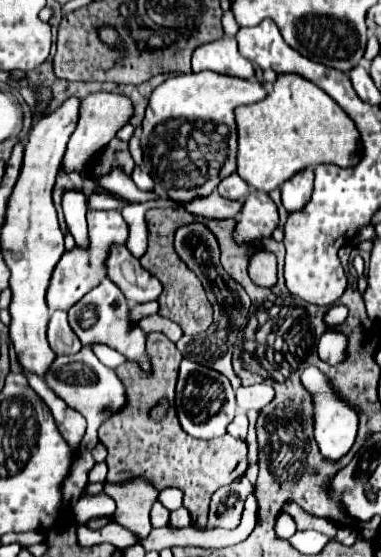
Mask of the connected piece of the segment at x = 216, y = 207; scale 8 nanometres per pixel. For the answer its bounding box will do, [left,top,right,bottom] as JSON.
[179,191,243,219]

